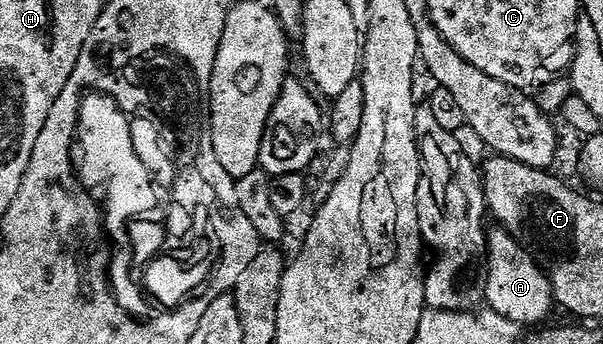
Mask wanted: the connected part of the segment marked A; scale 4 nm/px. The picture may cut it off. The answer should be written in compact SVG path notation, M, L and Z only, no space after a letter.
M496 227L496 230L493 228L488 235L484 295L487 308L521 327L536 327L547 322L544 320L554 310L552 285L548 282L548 274L538 264L537 258L503 227Z

